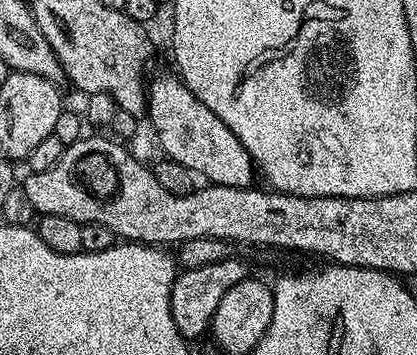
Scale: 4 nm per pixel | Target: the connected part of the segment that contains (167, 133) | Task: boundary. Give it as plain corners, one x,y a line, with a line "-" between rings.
177,75
158,76
149,81
146,110
165,159
188,166
195,177
202,179
203,176
206,179
203,181
210,184
249,188
255,183
256,169
248,150
244,150
236,134
232,134
232,130
228,130
228,126
224,126
224,122
195,97

